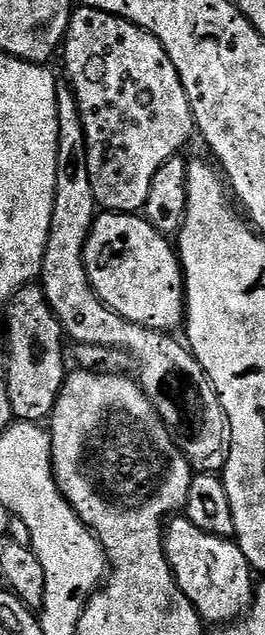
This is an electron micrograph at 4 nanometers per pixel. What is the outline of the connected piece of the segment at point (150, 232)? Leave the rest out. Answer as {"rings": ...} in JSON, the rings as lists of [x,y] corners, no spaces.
{"rings":[[[103,212],[98,215],[89,232],[89,240],[83,249],[83,263],[95,294],[107,303],[114,314],[150,330],[175,332],[185,322],[185,291],[183,288],[183,267],[179,265],[176,247],[171,246],[166,237],[158,234],[148,224],[146,217],[138,213],[112,214]]]}

